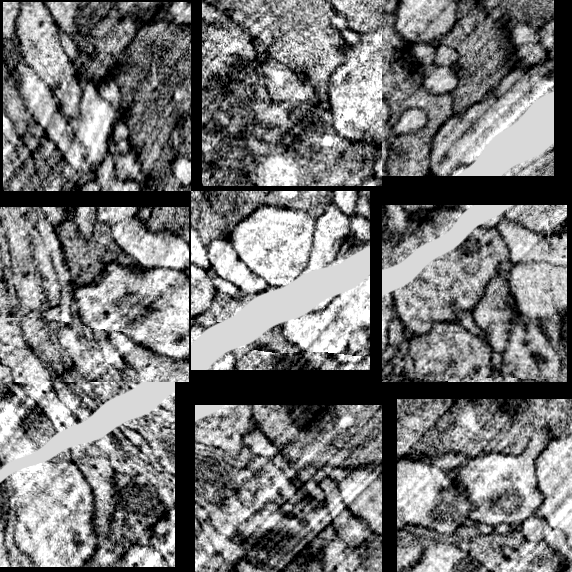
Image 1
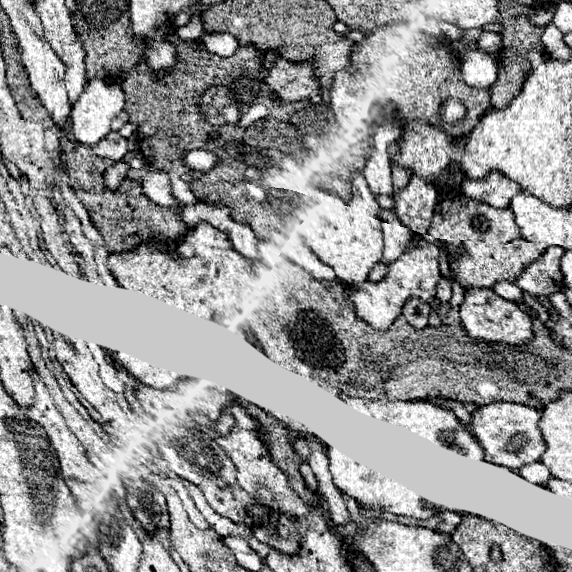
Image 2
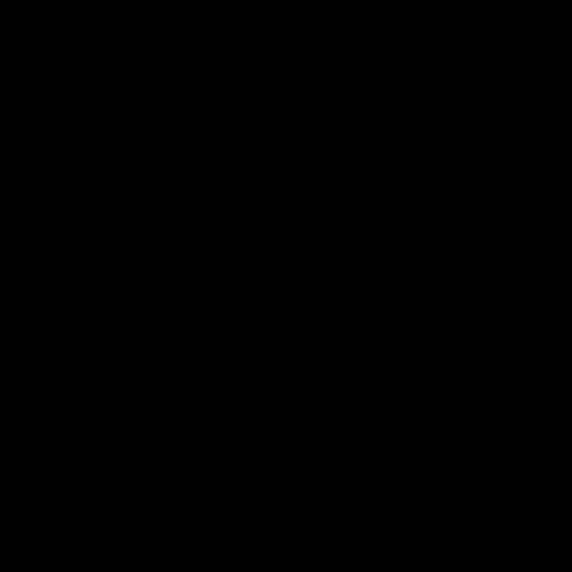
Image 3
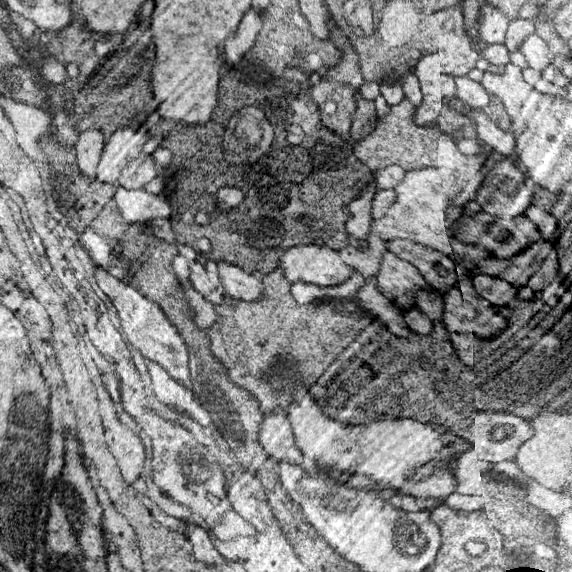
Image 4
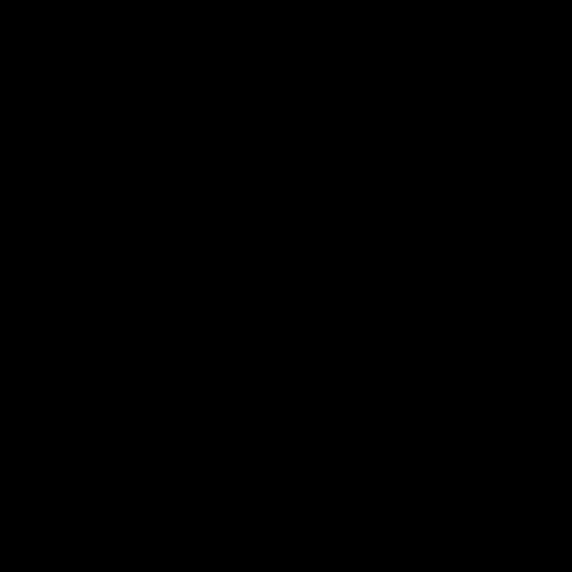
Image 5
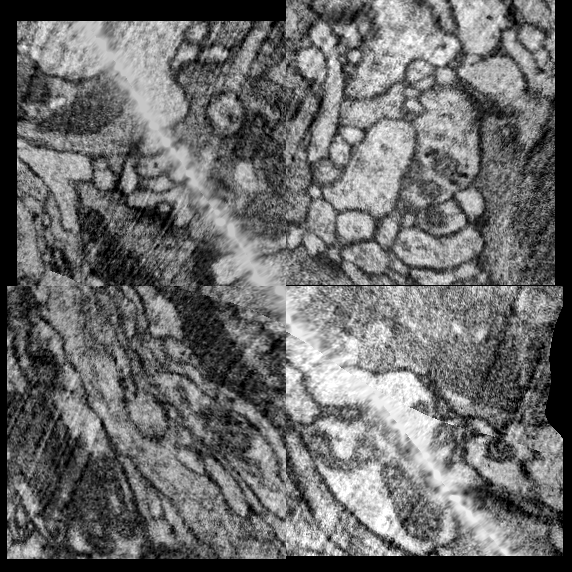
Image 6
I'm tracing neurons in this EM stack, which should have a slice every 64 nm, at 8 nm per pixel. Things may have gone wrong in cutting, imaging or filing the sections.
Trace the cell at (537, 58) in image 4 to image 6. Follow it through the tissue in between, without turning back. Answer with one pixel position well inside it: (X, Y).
(534, 39)

